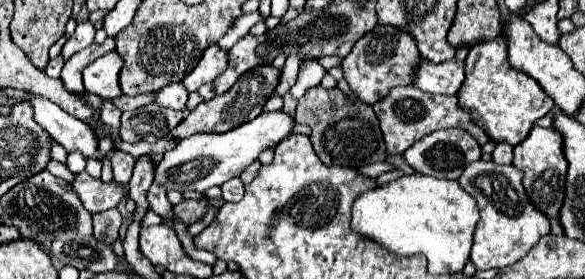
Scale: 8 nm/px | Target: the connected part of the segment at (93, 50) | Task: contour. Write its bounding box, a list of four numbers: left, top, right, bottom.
[61,38,115,118]

